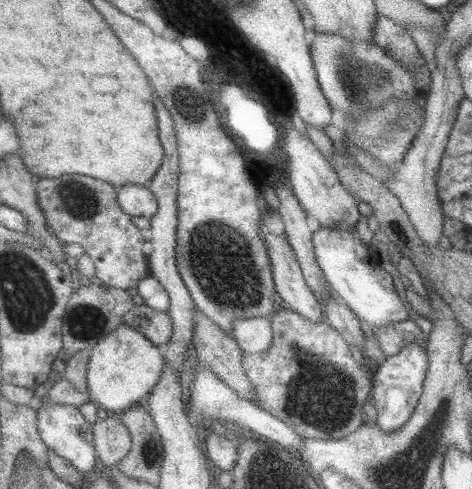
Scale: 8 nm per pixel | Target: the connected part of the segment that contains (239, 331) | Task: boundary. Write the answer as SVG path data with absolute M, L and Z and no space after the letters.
M270 317L234 319L231 334L244 352L263 353L270 348L273 339Z

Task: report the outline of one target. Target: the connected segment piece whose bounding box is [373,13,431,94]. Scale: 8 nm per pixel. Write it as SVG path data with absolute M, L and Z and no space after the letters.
M377 14L374 26L373 26L373 42L376 43L381 49L397 59L402 59L409 67L413 68L415 75L419 78L417 80L416 92L424 94L428 92L429 84L431 81L431 71L429 67L426 67L426 61L418 51L416 43L412 40L408 30L399 24L396 24L394 20L388 18L386 15Z

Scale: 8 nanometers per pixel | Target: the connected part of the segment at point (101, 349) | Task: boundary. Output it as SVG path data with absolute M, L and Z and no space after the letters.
M125 324L118 325L112 332L101 338L89 352L86 373L89 400L99 408L110 412L124 412L132 405L136 405L160 380L166 364L163 349L150 342L149 338L137 330Z

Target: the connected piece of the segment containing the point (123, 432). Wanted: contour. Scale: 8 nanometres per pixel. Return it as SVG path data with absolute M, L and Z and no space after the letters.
M99 419L93 426L93 435L97 457L106 466L118 465L131 449L130 431L120 420Z

